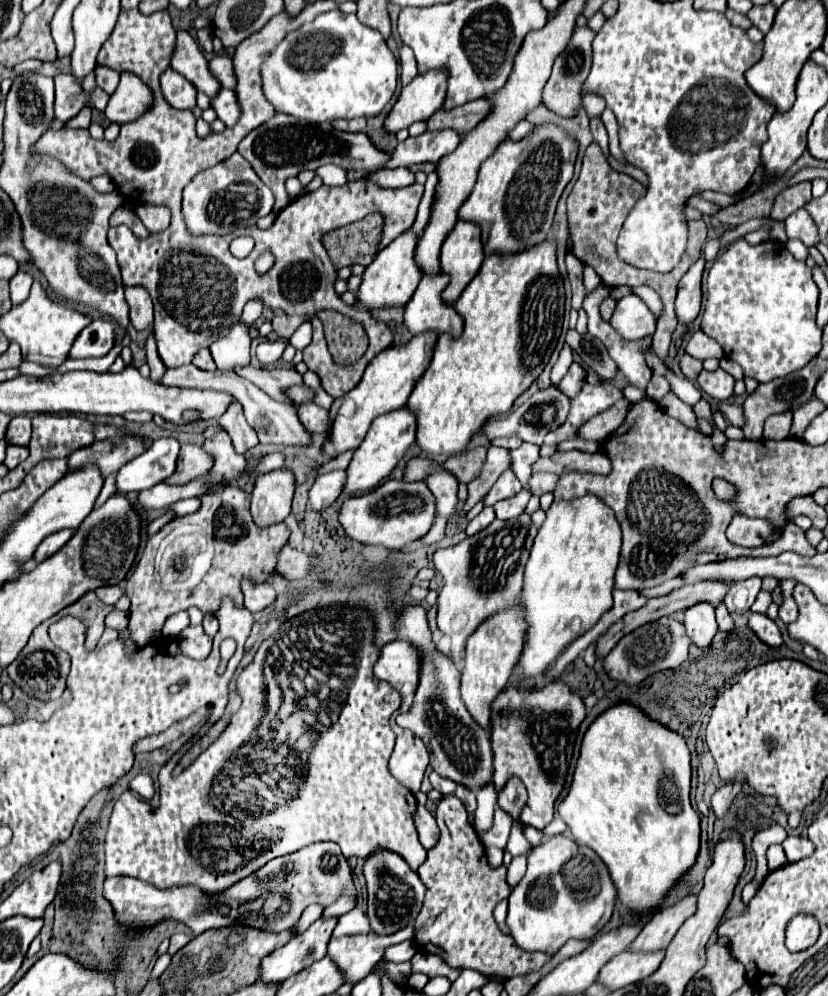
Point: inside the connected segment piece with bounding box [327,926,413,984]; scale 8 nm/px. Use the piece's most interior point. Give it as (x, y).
(355, 955)

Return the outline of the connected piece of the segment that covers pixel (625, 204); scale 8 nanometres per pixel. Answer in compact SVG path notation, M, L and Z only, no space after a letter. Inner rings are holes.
M593 142L585 156L583 156L583 166L581 174L567 198L567 214L569 214L569 226L571 226L571 254L575 254L583 264L593 266L593 270L601 276L601 280L609 286L651 286L661 302L663 302L663 312L661 312L661 326L657 326L653 334L653 352L659 356L659 360L665 362L673 332L677 328L677 318L673 312L673 302L677 296L677 284L681 276L691 268L701 258L701 250L707 238L707 226L703 220L689 220L689 242L685 248L685 254L681 256L681 262L677 268L673 268L669 274L653 274L653 270L641 270L635 266L629 266L617 258L617 236L619 230L629 214L629 210L635 206L639 198L645 196L645 186L631 178L629 174L617 172L611 168L607 158L603 156L601 148L597 142Z

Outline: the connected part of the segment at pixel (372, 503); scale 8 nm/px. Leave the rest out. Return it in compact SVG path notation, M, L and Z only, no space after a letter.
M387 480L367 494L345 500L339 512L339 522L345 528L347 536L357 542L379 544L387 550L401 550L429 532L435 522L435 514L435 498L425 482Z

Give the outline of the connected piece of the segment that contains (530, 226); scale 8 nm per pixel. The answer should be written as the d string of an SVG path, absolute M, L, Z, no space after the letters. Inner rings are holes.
M537 126L521 142L503 140L479 170L471 196L459 210L459 220L481 226L485 254L509 256L547 238L557 202L573 176L577 142L555 126Z

